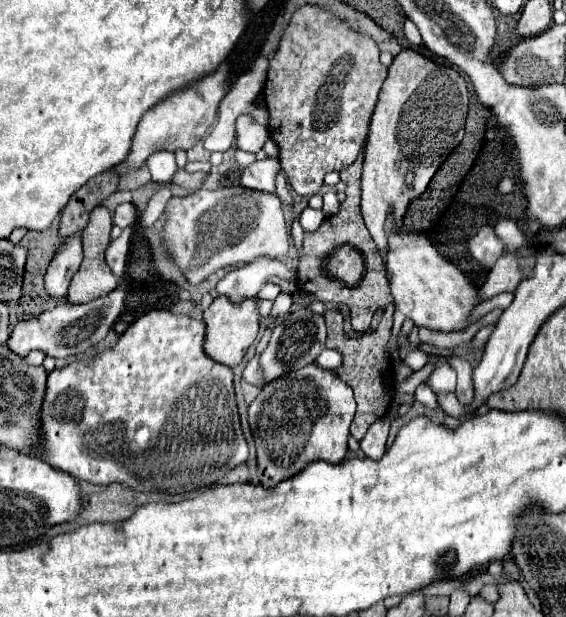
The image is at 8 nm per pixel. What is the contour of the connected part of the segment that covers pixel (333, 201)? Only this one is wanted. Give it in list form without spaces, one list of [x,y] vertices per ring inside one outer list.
[[[332,188],[324,192],[324,206],[322,206],[322,210],[324,210],[326,216],[328,216],[328,214],[334,214],[334,212],[340,210],[340,202],[338,202],[336,192],[334,192]]]

